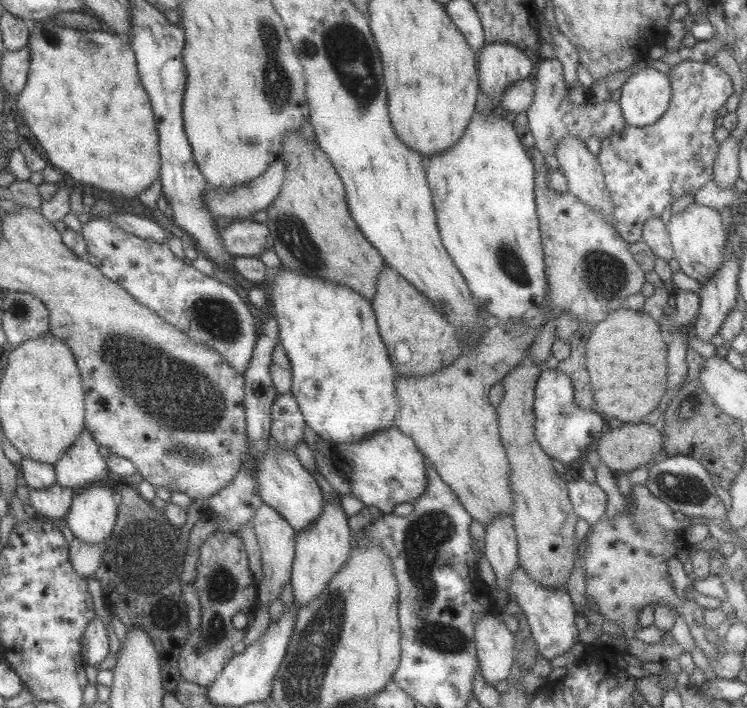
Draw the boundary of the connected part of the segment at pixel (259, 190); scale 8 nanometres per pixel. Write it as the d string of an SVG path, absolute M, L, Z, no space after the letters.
M279 155L259 176L249 179L239 186L229 187L229 189L215 189L207 185L205 193L203 193L203 205L215 217L225 216L225 218L233 218L233 221L250 218L253 212L266 209L271 201L277 198L277 193L283 185L285 171L287 171L285 170L285 162L281 160Z

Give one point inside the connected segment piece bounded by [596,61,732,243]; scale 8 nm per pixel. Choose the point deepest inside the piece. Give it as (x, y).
(679, 148)

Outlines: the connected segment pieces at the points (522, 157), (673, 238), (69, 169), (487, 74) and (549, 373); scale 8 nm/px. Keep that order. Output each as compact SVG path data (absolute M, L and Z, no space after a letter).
M474 111L473 115L471 115L471 121L464 128L463 135L458 139L458 142L455 142L455 145L443 150L441 153L435 153L435 155L425 158L424 169L428 187L431 191L431 197L433 197L432 205L435 211L436 225L441 242L447 254L451 257L455 268L457 268L457 271L465 279L467 288L472 294L473 300L475 300L478 308L487 309L487 313L491 313L491 316L497 317L498 321L515 322L515 319L519 319L523 314L531 314L535 309L541 307L545 298L546 275L538 216L535 208L534 168L531 159L527 156L526 148L519 141L519 136L517 136L512 122L508 122L504 115L495 115L493 112L482 115Z
M691 203L681 212L671 215L666 228L674 258L681 268L680 272L701 282L711 277L721 267L724 259L723 249L727 242L718 210Z
M50 20L35 21L30 23L28 32L29 67L25 86L20 90L15 106L21 114L21 118L25 120L25 124L29 127L29 131L37 143L43 149L43 157L53 168L65 172L80 187L83 184L96 186L98 190L107 190L113 192L123 198L134 198L141 191L149 187L157 177L159 177L160 156L158 152L158 135L156 123L149 97L141 84L138 71L136 70L136 61L130 44L123 37L119 37L108 30L99 31L83 31L79 29L71 29L65 26L52 24Z
M485 43L476 54L479 88L492 104L499 104L505 87L528 78L534 64L521 49L509 43Z
M543 368L535 382L534 401L532 404L535 415L534 435L541 450L548 457L560 463L573 462L581 452L588 452L587 447L593 440L597 440L603 433L603 418L591 410L583 410L573 401L573 385L571 379L564 372Z

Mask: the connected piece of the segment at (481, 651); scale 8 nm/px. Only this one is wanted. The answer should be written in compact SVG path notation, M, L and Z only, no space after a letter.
M500 613L485 614L476 623L473 642L477 650L479 672L487 685L506 680L514 660L514 633L501 621Z

